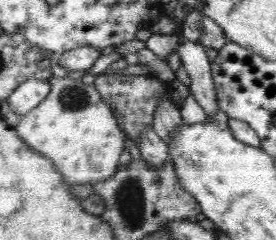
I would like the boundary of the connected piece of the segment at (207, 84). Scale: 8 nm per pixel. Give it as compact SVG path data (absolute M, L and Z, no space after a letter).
M182 40L182 44L177 48L177 54L190 76L191 93L205 113L213 116L219 110L219 106L211 73L211 62L204 51L204 46L190 40Z

